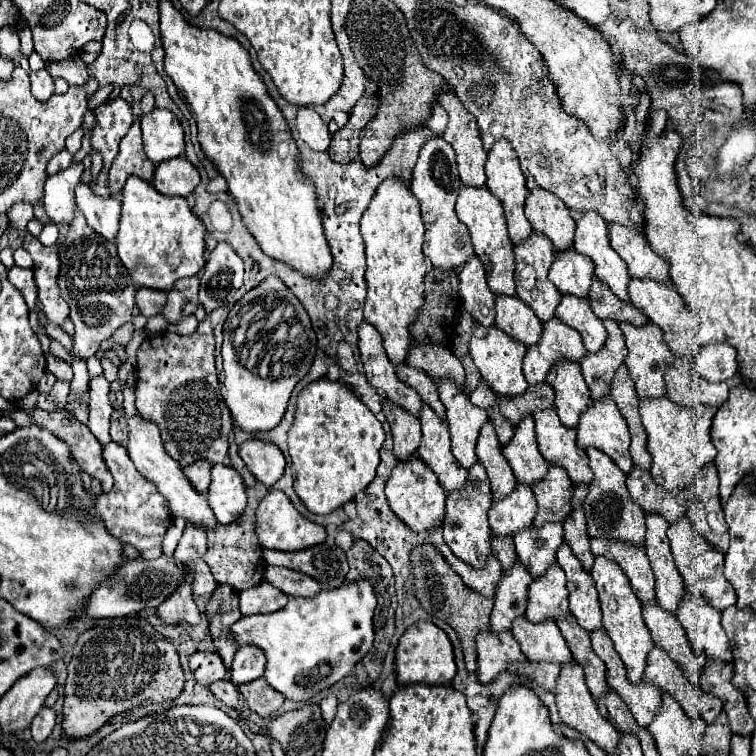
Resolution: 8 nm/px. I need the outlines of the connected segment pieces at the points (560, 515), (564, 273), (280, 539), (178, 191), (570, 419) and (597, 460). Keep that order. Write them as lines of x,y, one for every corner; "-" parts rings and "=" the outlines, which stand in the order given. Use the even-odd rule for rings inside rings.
548,464
548,472
538,484
532,486
536,500
538,500
538,512
534,518
536,526
544,526
546,522
562,522
570,512
570,492
572,482
564,468
556,464
=
574,248
566,252
556,252
550,268
550,280
562,294
588,298
592,276
594,264
590,264
588,256
582,256
=
270,490
260,502
260,508
256,510
256,532
258,532
258,540
262,548
274,548
284,552
310,548
326,540
326,528
304,518
282,490
=
170,158
156,166
152,184
160,194
186,198
200,184
200,174
186,158
=
560,360
550,368
546,376
548,384
554,384
556,390
556,410
562,424
576,428
580,414
590,404
590,390
582,378
580,364
572,360
=
588,448
586,454
590,458
590,468
594,472
594,478
588,486
588,496
584,500
588,534
600,538
616,538
638,546
644,544
644,516
642,512
638,512
638,508
634,508
634,504
630,504
626,474
604,452
598,452
598,448

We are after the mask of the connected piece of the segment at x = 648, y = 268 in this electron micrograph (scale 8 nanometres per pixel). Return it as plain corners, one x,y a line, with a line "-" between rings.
608,224
608,230
610,230
610,246
628,264
630,276
670,282
668,260
650,248
646,236
640,230
626,228
620,224

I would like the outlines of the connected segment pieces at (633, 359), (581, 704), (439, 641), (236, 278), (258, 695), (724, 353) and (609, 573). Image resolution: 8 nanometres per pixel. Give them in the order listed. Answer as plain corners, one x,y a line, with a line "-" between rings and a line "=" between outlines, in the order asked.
648,322
644,324
644,328
636,328
634,324
620,324
624,338
626,338
626,348
628,348
628,356
626,356
626,366
628,366
628,374
634,380
636,392
640,398
646,396
664,396
666,394
666,386
664,386
664,372
666,368
674,362
674,354
670,352
670,348
664,344
662,340
662,330
=
572,660
570,664
562,666
562,672
558,676
558,692
556,692
556,704
558,704
558,712
562,722
570,724
572,728
576,728
578,732
582,732
584,736
588,736
590,740
594,740
604,752
612,754
616,750
618,744
618,730
598,712
598,706
590,694
590,690
584,684
584,672
582,666
=
418,622
406,630
396,650
396,674
400,684
424,682
424,684
450,684
456,674
456,662
452,642
442,628
432,622
=
218,242
218,246
208,254
208,262
200,278
200,304
204,310
210,314
220,306
234,306
242,280
242,258
228,242
=
258,678
254,682
242,684
238,686
238,690
244,696
246,706
262,718
272,718
286,700
280,692
274,692
274,688
266,684
266,678
=
726,342
706,344
700,348
694,366
694,380
724,382
738,372
738,352
=
606,556
594,558
592,576
596,582
598,596
600,596
600,608
602,608
602,616
604,616
602,626
608,632
608,636
612,638
616,652
624,660
630,682
640,682
644,668
646,668
646,654
654,646
650,640
650,630
646,630
646,622
642,618
642,604
634,596
626,576
622,576
622,568
618,568
618,564
614,564
612,560
606,560

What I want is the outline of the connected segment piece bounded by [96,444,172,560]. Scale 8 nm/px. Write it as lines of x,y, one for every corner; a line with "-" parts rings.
120,444
104,446
104,462
114,476
114,488
112,492
102,492
96,498
96,514
102,518
106,530
122,544
132,544
140,552
140,558
154,560
162,556
162,538
172,522
164,498
158,494
154,484
134,468
126,448

